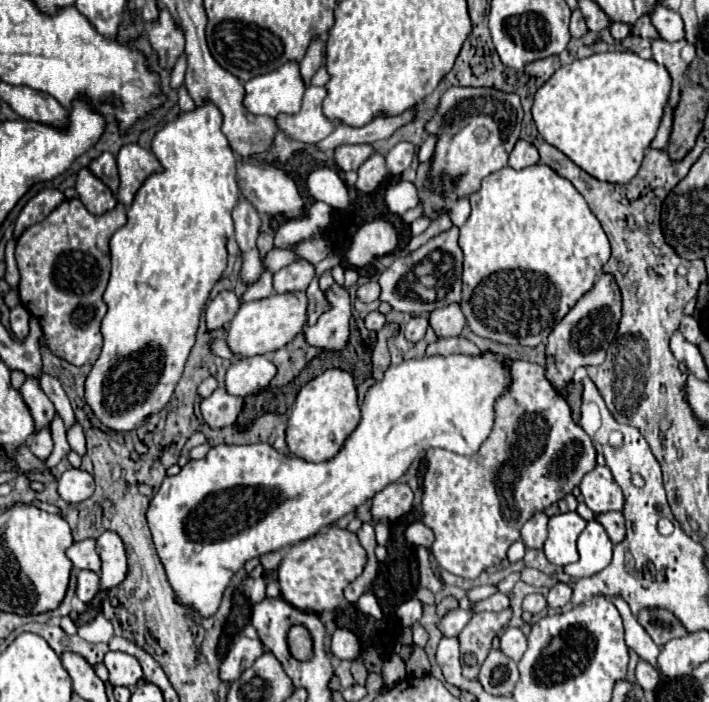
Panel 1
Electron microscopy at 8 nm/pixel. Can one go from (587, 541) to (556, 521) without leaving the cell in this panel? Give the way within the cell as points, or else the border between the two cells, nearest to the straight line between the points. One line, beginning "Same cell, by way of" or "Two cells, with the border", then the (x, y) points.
Two cells, with the border (562, 568), (578, 561), (578, 536), (586, 528), (588, 521)

